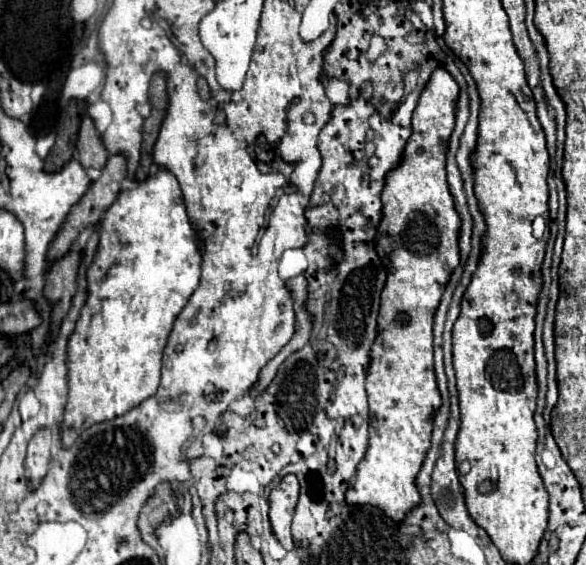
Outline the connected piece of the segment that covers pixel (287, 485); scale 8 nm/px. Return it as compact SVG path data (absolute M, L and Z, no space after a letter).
M284 475L280 479L280 483L268 495L270 525L272 525L276 539L280 541L280 545L284 549L294 547L290 525L292 525L292 517L294 517L294 505L298 501L298 489L300 489L298 479L294 475L288 475L288 477Z

